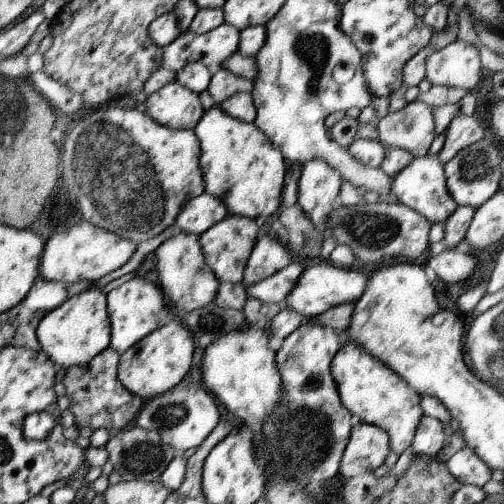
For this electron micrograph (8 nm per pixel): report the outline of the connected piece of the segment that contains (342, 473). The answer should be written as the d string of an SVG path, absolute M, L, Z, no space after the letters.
M354 421L350 442L344 449L338 477L347 481L354 476L373 473L391 451L389 436L376 425Z

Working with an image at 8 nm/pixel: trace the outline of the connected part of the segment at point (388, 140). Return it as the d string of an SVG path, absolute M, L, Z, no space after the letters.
M412 101L403 110L386 114L377 122L379 141L386 148L407 150L413 158L428 154L436 137L432 107L424 101Z

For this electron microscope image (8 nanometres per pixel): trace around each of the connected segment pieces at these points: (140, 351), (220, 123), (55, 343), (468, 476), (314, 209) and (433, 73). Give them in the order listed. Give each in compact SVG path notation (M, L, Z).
M173 318L166 326L154 330L120 355L118 380L124 388L141 399L148 401L179 386L184 381L192 364L194 342L188 328L182 328Z
M215 105L205 111L193 131L200 143L199 163L205 191L220 198L230 215L256 219L280 212L285 158L256 124L236 120Z
M102 288L89 289L66 299L66 302L46 314L36 328L42 351L64 369L88 364L102 350L110 347L111 332L107 294Z
M468 446L452 452L445 461L452 476L462 485L483 487L491 479L491 468Z
M314 159L301 166L298 178L297 203L312 220L314 228L326 231L328 214L335 208L344 181L338 170L324 160Z
M456 39L430 56L426 80L432 85L446 85L475 92L484 82L478 51L479 47Z

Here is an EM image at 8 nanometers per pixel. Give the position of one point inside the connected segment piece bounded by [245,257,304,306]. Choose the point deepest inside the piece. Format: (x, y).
(275, 289)

